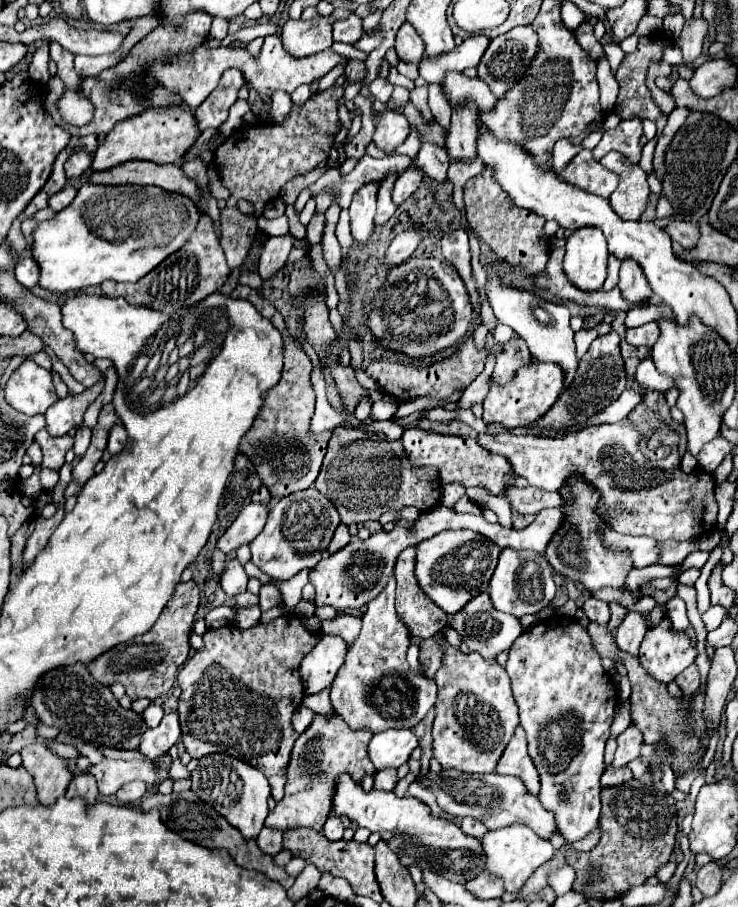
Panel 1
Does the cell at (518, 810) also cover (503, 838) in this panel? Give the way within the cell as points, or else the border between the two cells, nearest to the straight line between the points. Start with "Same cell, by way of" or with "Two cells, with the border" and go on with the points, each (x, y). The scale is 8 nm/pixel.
Two cells, with the border (489, 830), (498, 830), (510, 825), (522, 824), (532, 829), (543, 840), (550, 840)

